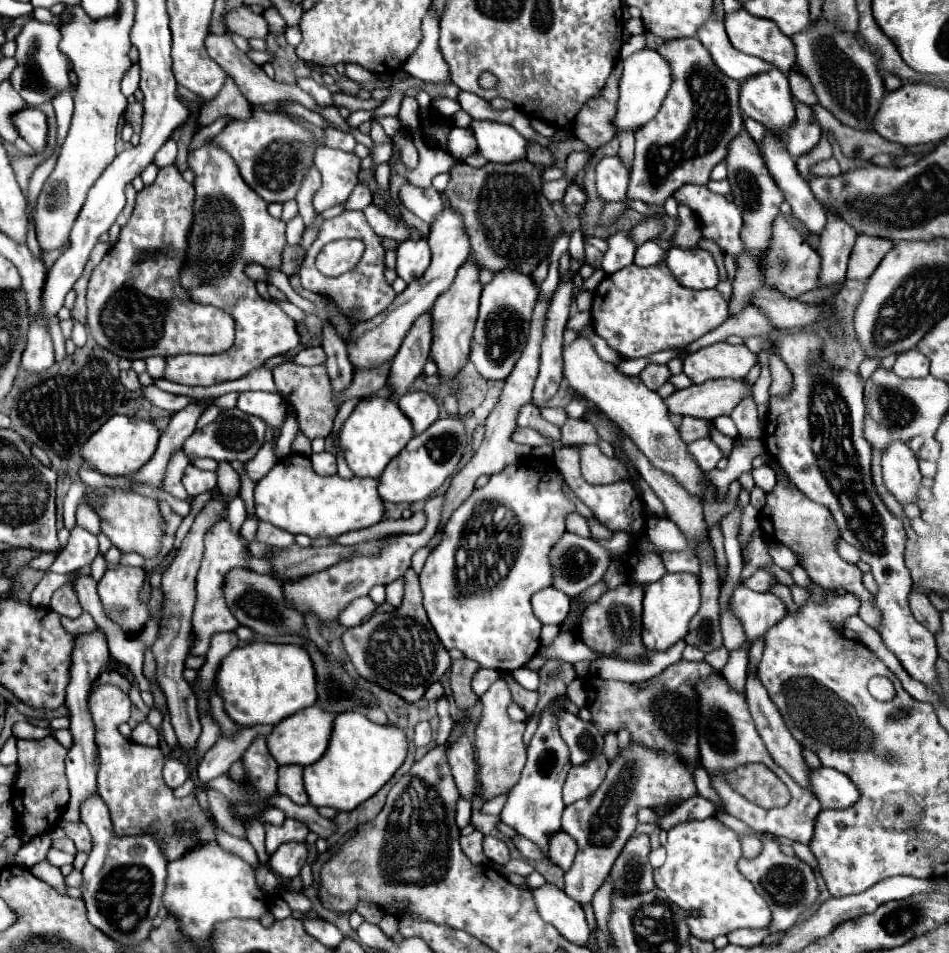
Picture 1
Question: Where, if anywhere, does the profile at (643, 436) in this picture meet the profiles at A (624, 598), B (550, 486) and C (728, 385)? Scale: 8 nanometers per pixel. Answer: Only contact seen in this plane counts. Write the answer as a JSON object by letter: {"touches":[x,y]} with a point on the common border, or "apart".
{"A":"apart","B":"apart","C":{"touches":[666,406]}}

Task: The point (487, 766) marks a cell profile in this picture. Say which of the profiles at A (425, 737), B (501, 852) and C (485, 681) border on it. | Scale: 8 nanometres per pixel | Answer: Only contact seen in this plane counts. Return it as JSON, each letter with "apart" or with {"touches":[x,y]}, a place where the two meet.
{"A":"apart","B":"apart","C":{"touches":[489,687]}}

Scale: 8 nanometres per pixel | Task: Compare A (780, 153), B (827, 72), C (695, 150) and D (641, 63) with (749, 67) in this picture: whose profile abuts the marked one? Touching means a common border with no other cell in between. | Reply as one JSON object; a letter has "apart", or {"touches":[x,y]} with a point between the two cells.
{"A":"apart","B":"apart","C":{"touches":[715,63]},"D":"apart"}

